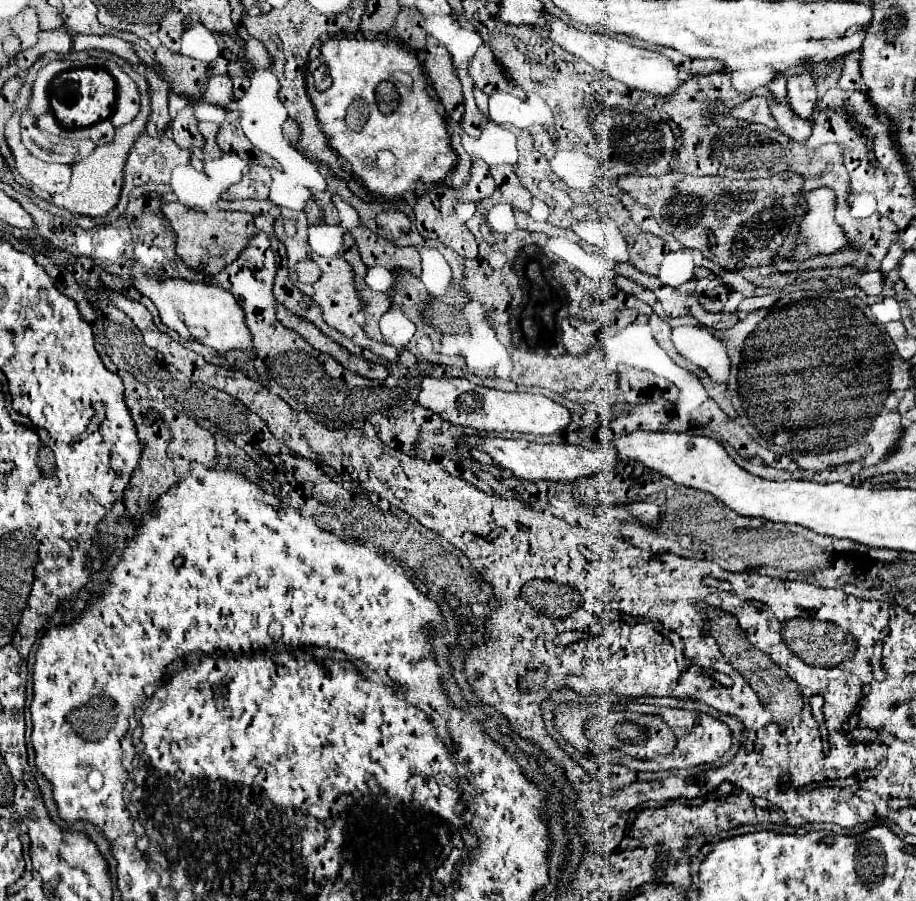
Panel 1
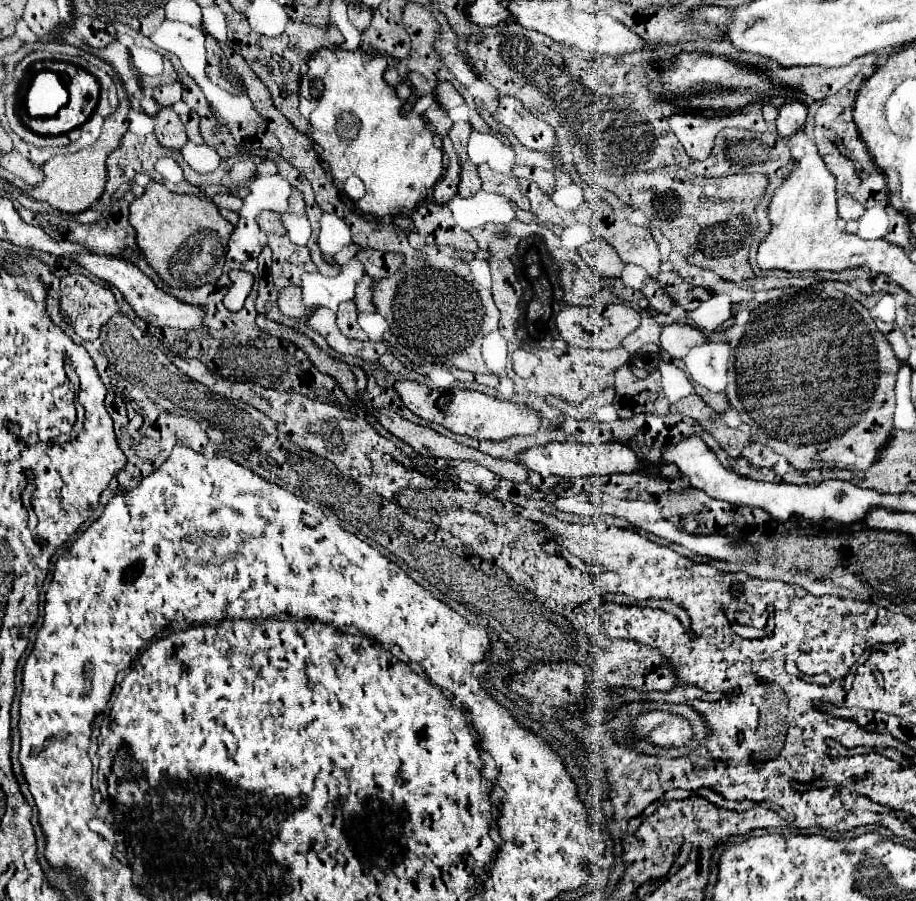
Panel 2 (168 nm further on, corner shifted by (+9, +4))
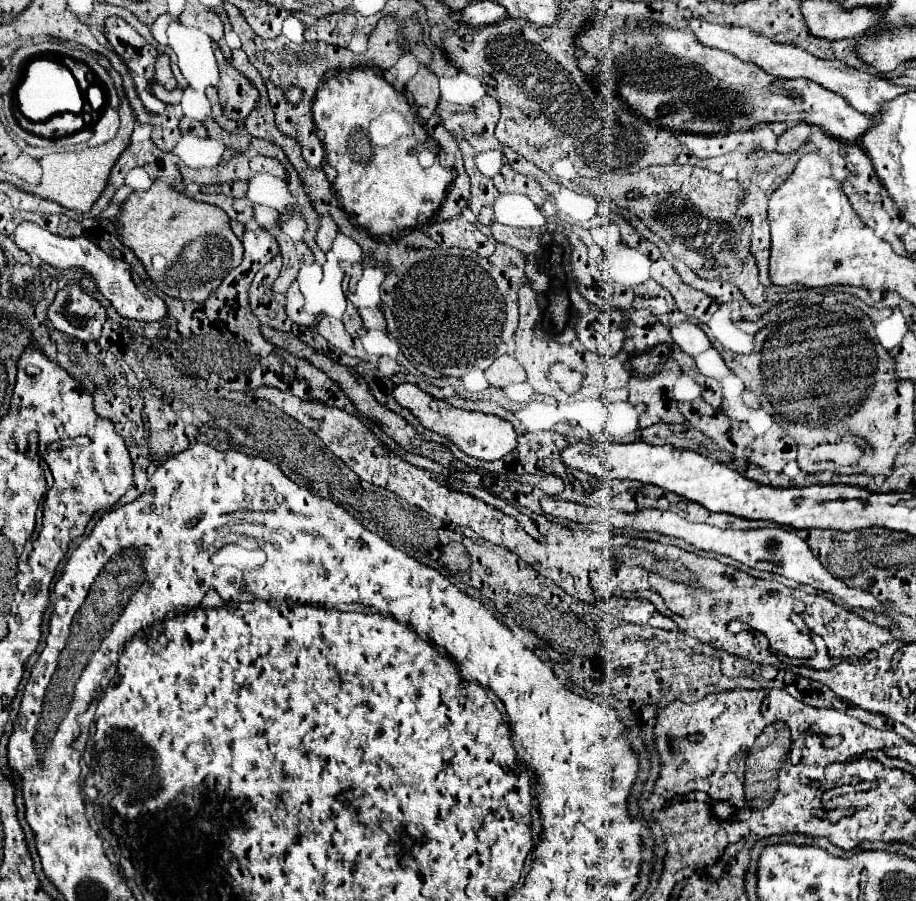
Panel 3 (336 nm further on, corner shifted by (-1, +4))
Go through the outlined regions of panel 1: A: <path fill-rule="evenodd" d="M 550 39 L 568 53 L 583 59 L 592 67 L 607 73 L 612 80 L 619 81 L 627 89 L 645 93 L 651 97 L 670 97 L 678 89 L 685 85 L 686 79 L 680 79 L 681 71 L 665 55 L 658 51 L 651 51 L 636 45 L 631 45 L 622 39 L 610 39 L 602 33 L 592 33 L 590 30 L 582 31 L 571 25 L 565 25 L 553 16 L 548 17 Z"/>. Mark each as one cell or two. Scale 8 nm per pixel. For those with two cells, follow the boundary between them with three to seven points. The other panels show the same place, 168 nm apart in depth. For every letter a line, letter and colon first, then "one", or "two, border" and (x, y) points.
A: one

